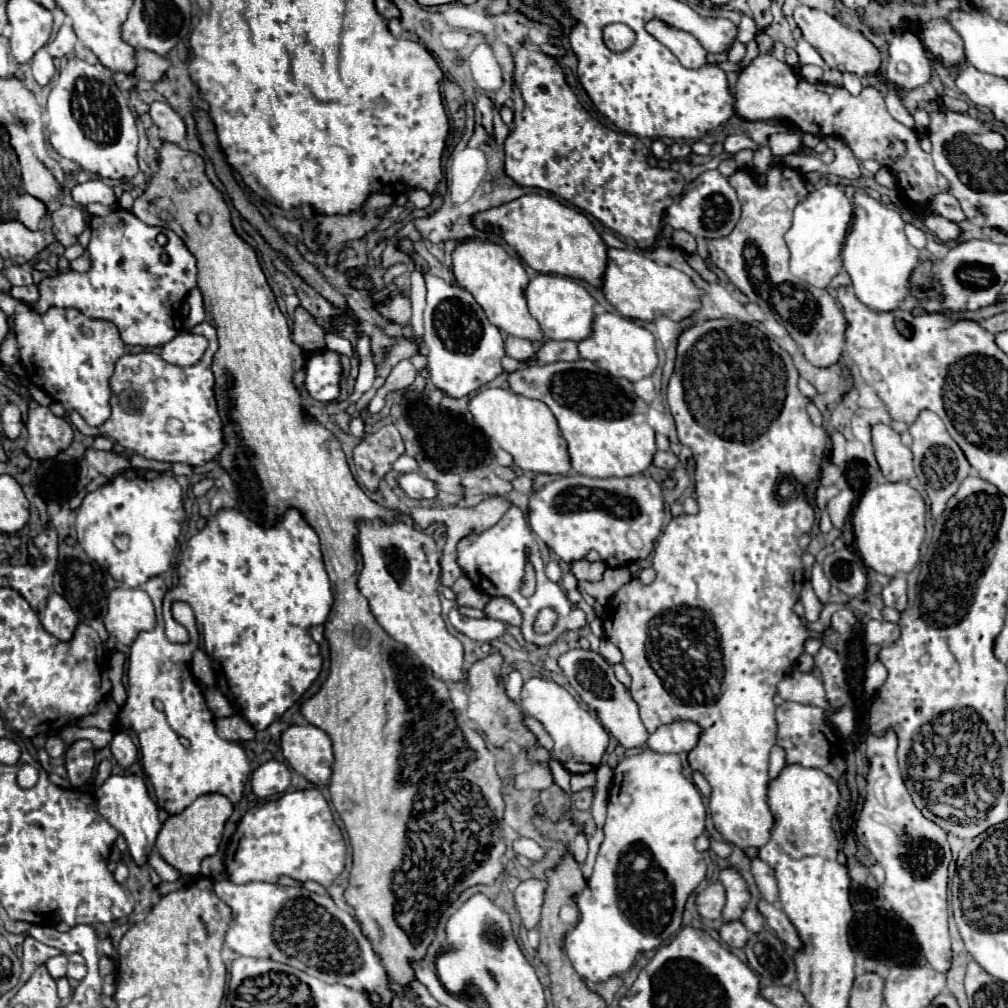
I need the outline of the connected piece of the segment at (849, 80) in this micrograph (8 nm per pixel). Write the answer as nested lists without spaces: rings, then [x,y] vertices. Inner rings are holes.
[[[845,73],[843,75],[843,87],[851,93],[851,95],[859,95],[863,85],[861,85],[861,79],[857,75],[851,75],[851,73]]]

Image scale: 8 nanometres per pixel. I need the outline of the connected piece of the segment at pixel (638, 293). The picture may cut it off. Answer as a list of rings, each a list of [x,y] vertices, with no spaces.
[[[607,249],[607,269],[603,273],[601,291],[623,317],[639,321],[655,321],[661,315],[681,321],[699,309],[699,289],[687,275],[673,267],[657,265],[631,249]]]

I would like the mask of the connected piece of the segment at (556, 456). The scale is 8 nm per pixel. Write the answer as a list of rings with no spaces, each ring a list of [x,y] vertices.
[[[485,389],[471,399],[469,409],[475,423],[513,457],[515,467],[521,471],[547,475],[569,475],[573,471],[567,443],[561,437],[555,415],[545,403],[515,395],[509,389]]]

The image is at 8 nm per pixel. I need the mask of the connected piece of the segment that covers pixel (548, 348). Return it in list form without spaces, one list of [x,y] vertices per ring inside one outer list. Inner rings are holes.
[[[545,341],[535,363],[545,365],[553,361],[577,361],[577,359],[579,359],[579,351],[575,341]]]

